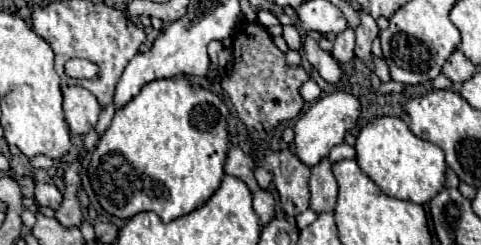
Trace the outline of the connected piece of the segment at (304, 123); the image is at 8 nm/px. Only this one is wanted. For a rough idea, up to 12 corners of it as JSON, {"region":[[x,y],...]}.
{"region":[[333,92],[295,124],[295,154],[317,166],[359,118],[359,100]]}

